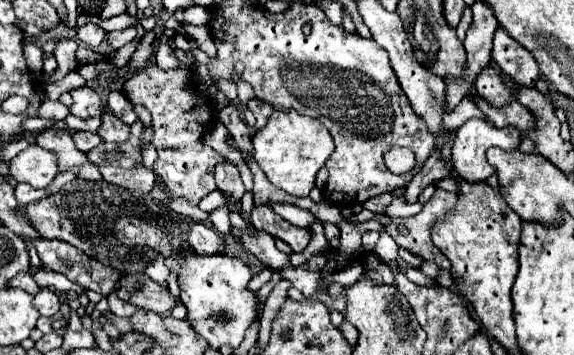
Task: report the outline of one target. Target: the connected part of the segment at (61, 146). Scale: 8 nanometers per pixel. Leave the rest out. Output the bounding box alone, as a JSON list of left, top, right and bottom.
[37,128,101,180]

